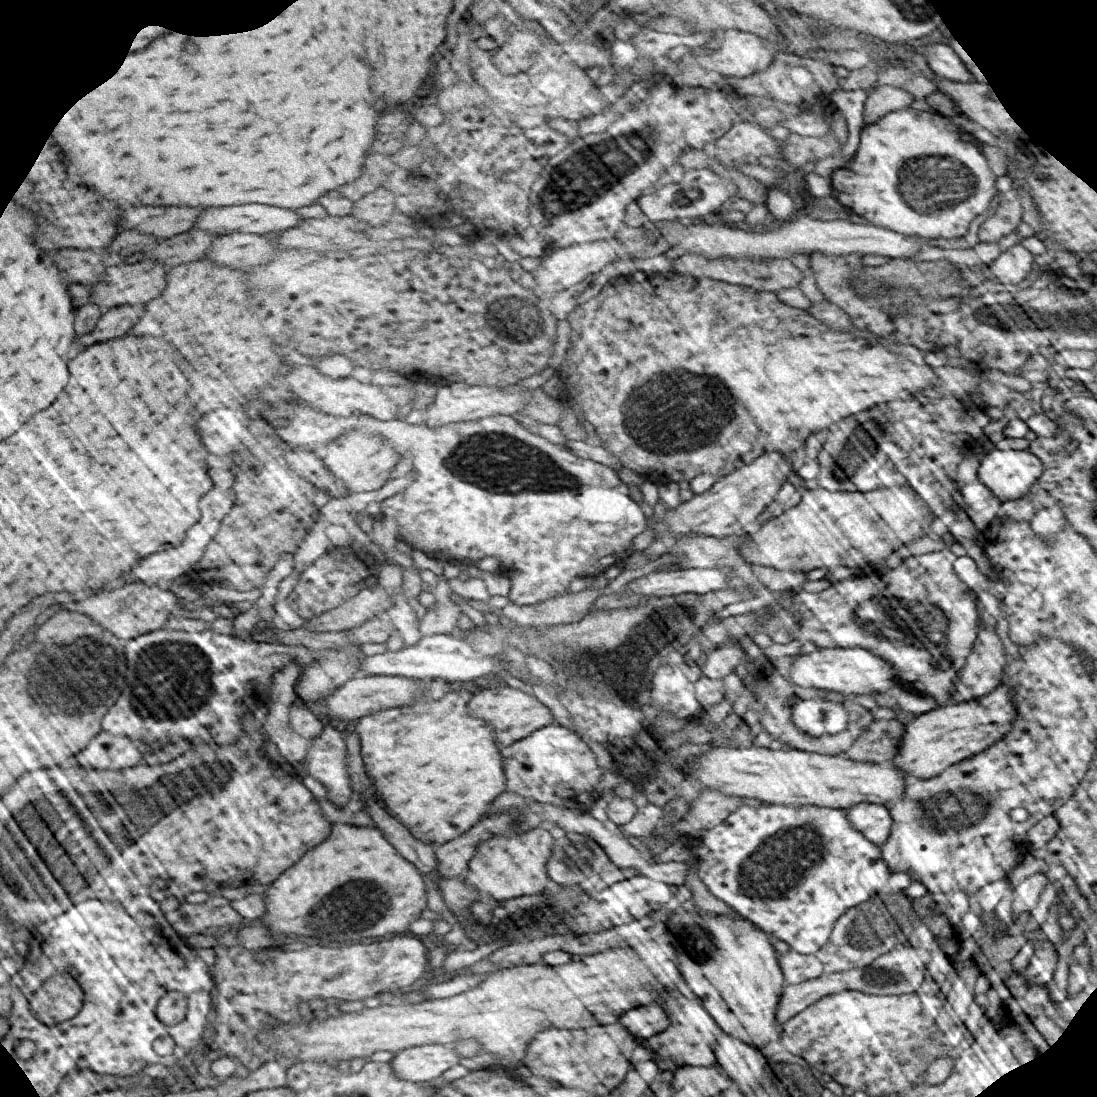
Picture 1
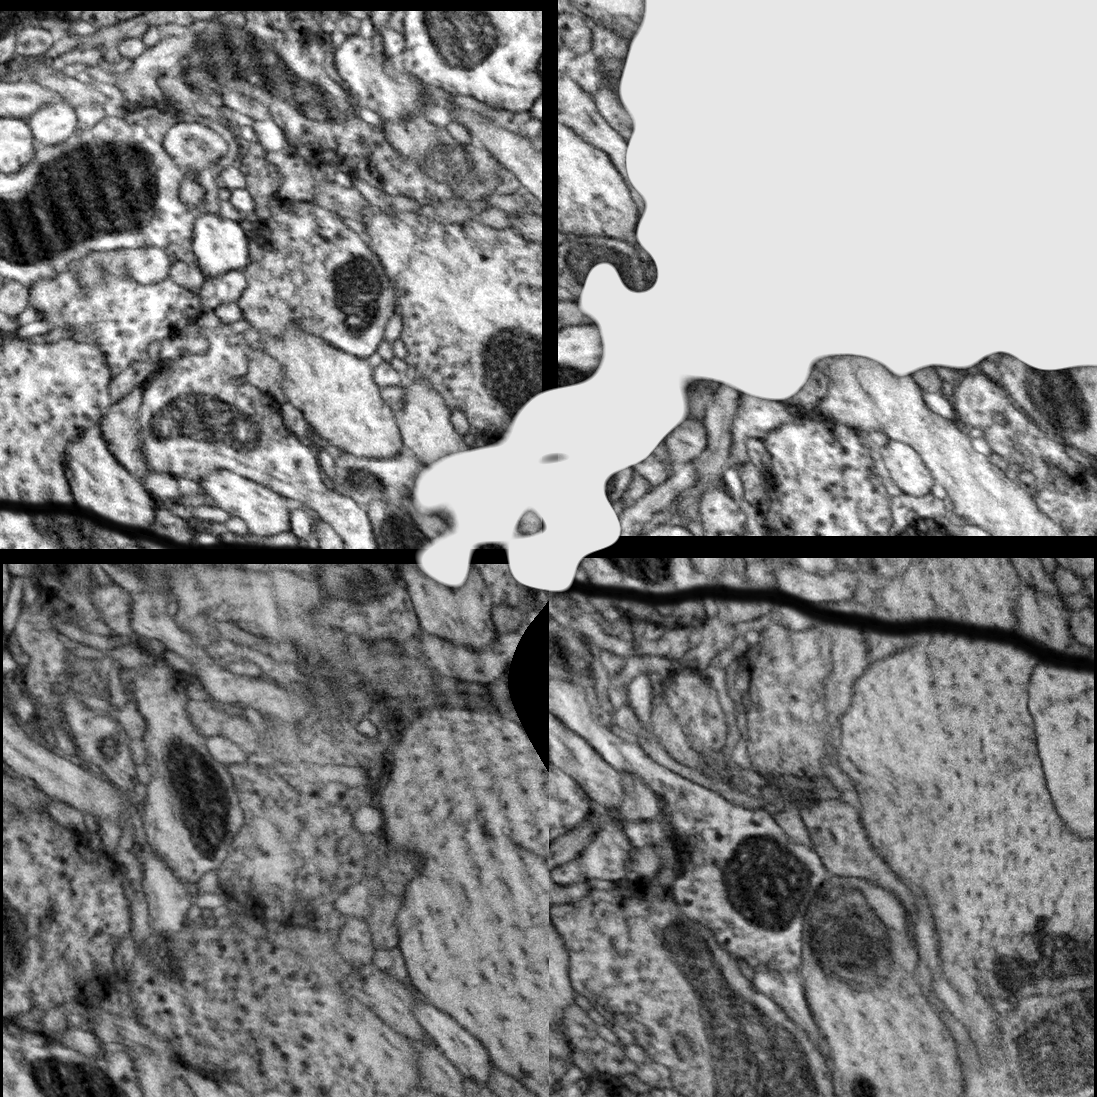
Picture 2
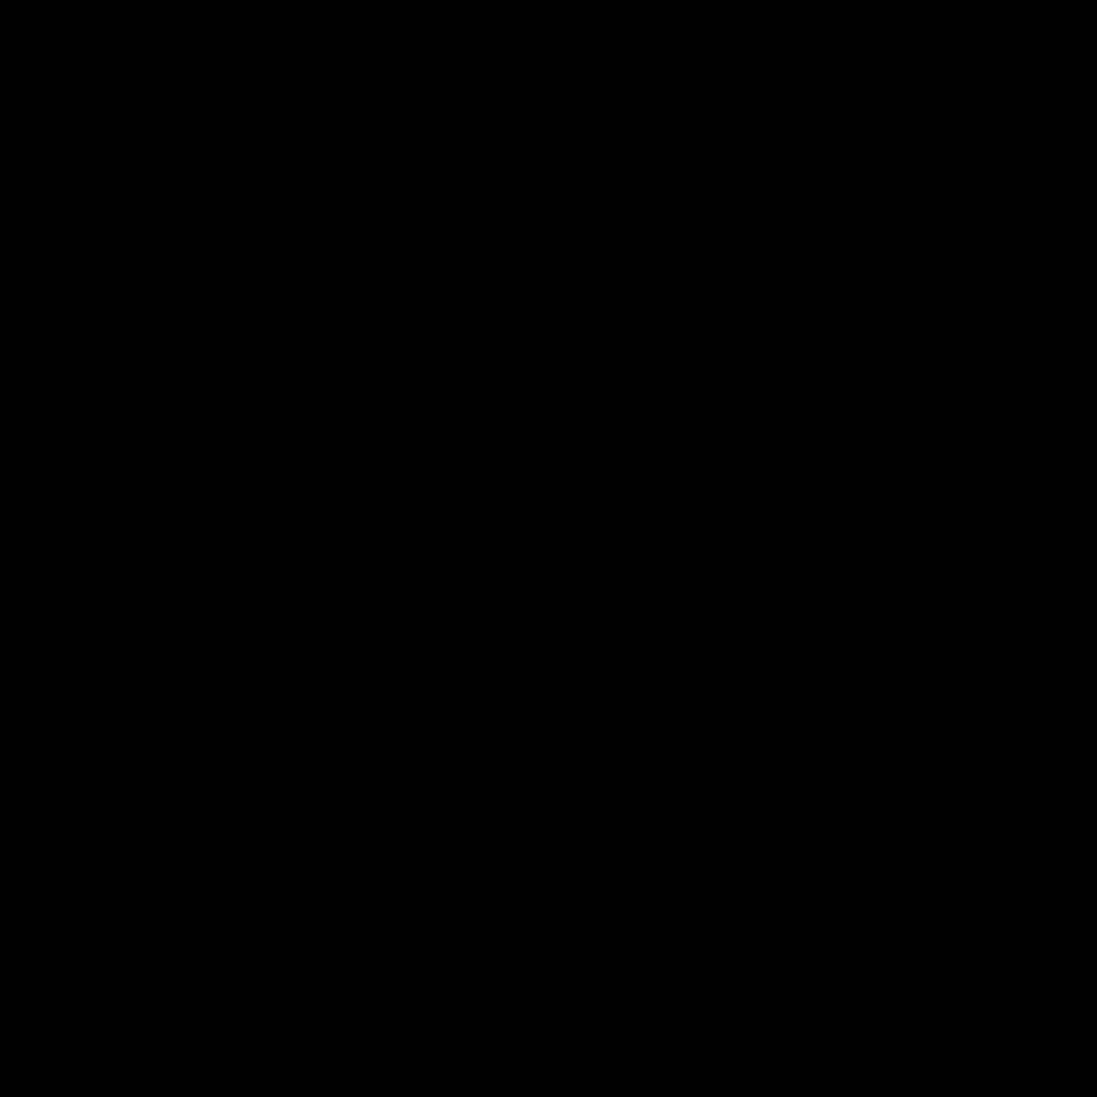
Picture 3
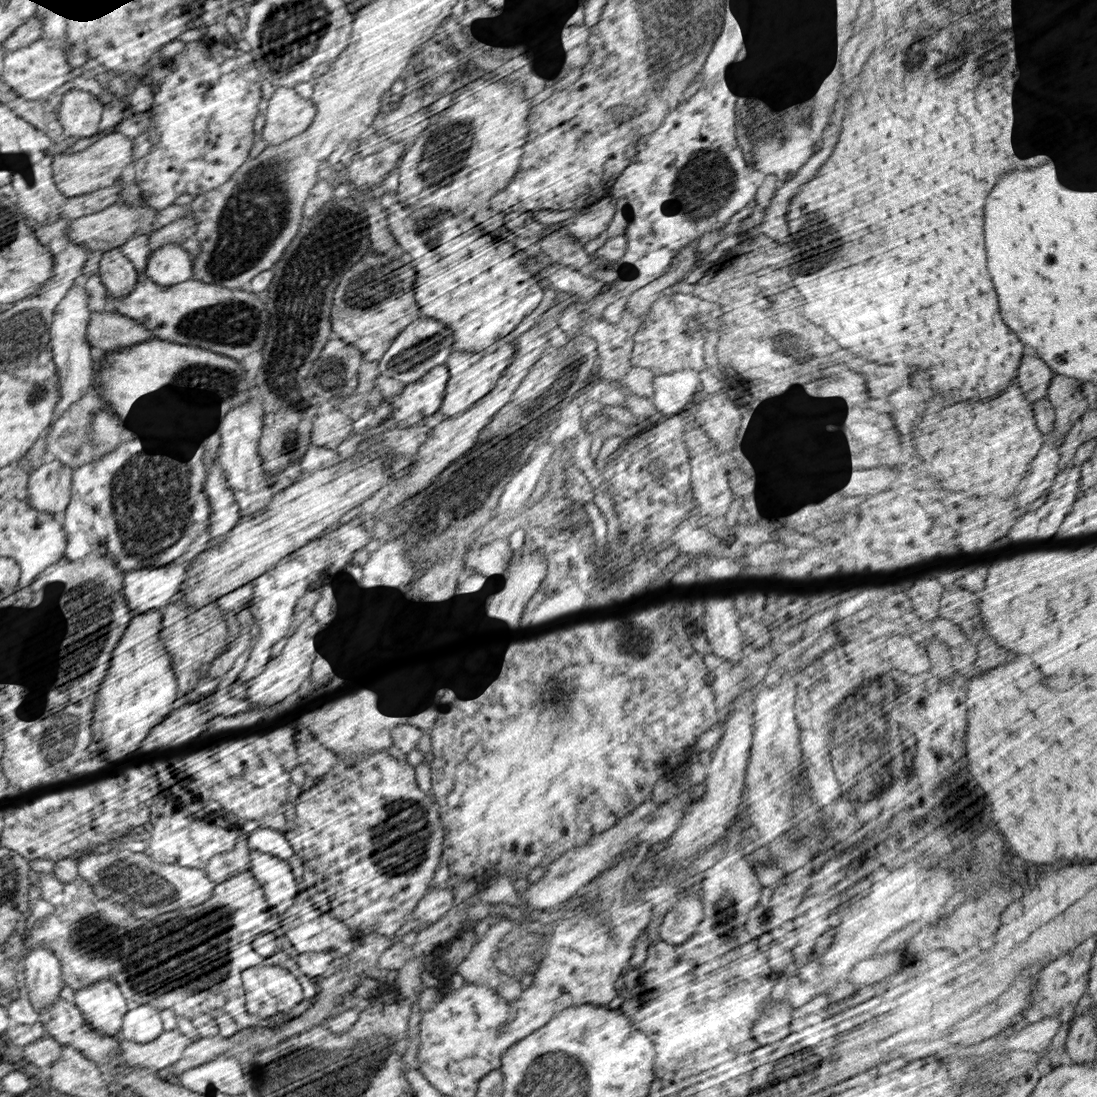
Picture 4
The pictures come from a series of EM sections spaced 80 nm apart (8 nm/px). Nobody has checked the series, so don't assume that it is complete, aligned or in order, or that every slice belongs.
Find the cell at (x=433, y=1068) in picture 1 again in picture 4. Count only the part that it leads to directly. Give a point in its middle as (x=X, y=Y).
(x=287, y=115)

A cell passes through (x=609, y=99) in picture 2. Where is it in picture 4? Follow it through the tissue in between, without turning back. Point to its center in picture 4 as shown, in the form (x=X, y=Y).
(x=50, y=487)

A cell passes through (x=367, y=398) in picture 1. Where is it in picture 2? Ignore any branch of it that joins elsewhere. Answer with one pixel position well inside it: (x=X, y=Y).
(x=827, y=588)

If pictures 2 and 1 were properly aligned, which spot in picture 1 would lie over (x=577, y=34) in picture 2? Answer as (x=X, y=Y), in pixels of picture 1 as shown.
(x=928, y=913)

